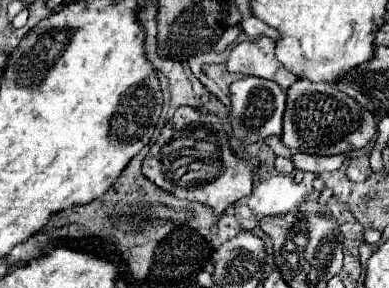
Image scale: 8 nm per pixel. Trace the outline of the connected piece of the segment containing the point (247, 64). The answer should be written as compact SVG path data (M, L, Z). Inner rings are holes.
M269 37L245 39L231 49L225 67L229 73L271 79L283 89L289 89L297 81L297 77L293 73L287 73L279 65L279 61L273 55L273 47L275 47L275 41Z

